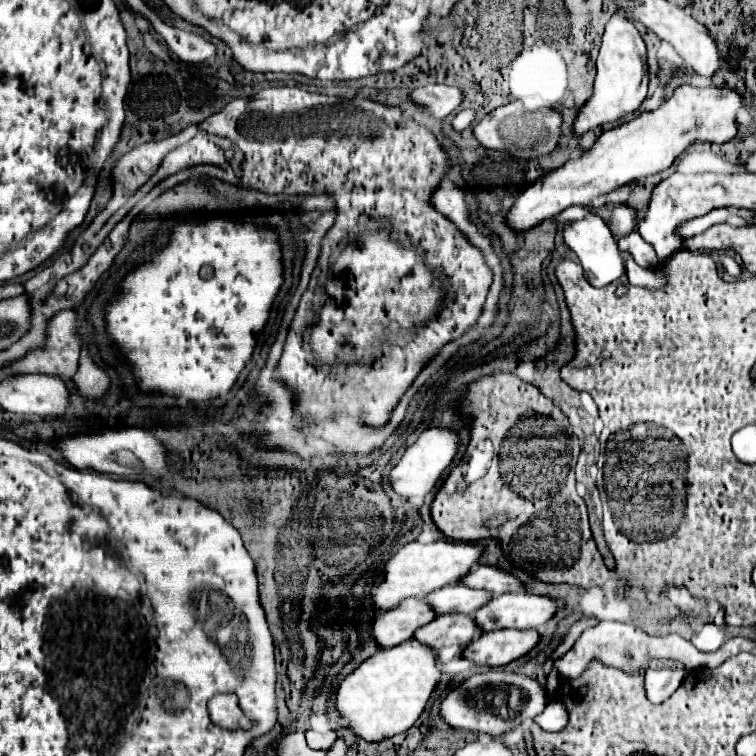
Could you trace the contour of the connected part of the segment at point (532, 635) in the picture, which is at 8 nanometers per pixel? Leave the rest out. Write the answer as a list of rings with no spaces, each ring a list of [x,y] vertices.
[[[494,630],[476,636],[464,650],[462,658],[480,666],[502,666],[528,654],[538,642],[536,630]]]

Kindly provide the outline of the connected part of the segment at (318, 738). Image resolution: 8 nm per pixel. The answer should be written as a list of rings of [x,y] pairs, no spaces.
[[[308,730],[306,736],[308,736],[308,746],[316,748],[316,750],[326,750],[336,740],[336,732],[332,732],[332,730],[326,730],[326,732]]]

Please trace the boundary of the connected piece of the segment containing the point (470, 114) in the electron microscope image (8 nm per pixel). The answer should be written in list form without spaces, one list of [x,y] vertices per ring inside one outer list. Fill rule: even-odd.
[[[462,110],[462,112],[458,112],[456,118],[452,120],[452,128],[454,128],[456,132],[462,132],[464,128],[468,128],[468,126],[472,124],[474,116],[476,116],[474,110]]]

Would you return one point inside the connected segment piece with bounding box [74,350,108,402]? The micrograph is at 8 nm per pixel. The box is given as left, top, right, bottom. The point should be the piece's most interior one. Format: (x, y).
(92, 382)

